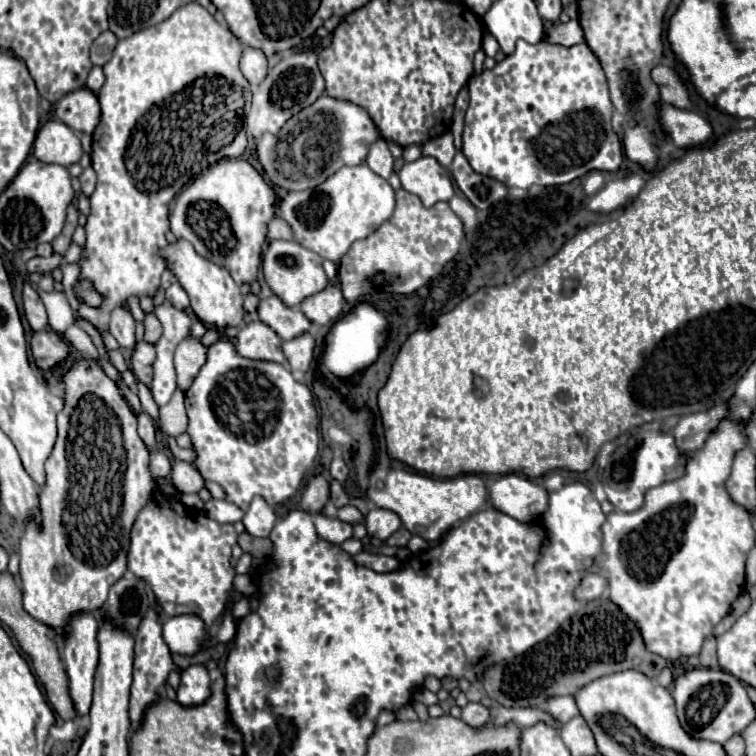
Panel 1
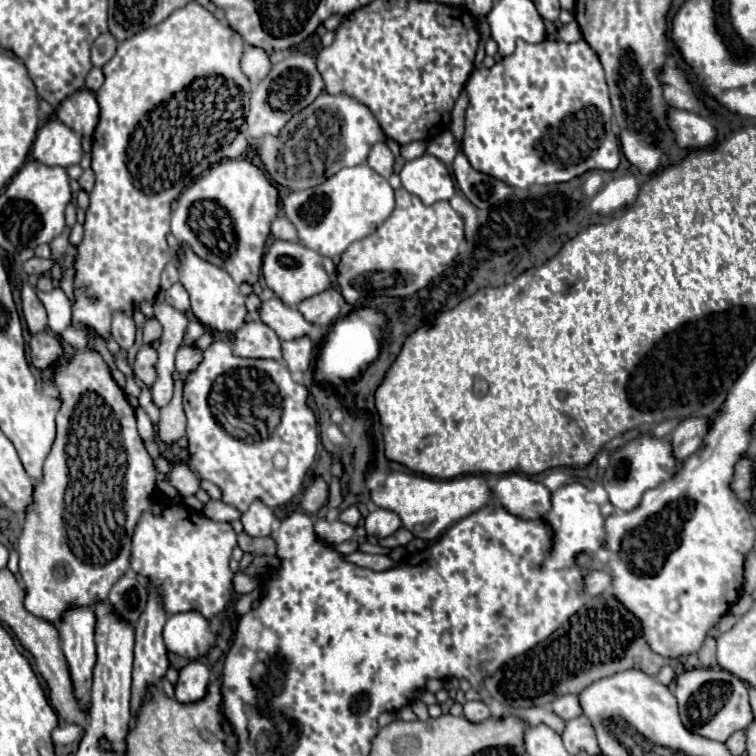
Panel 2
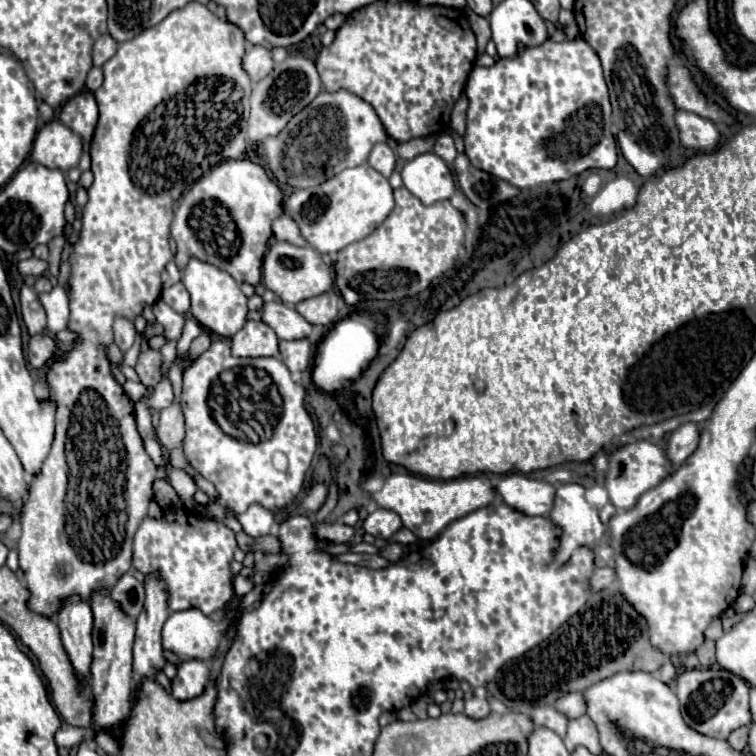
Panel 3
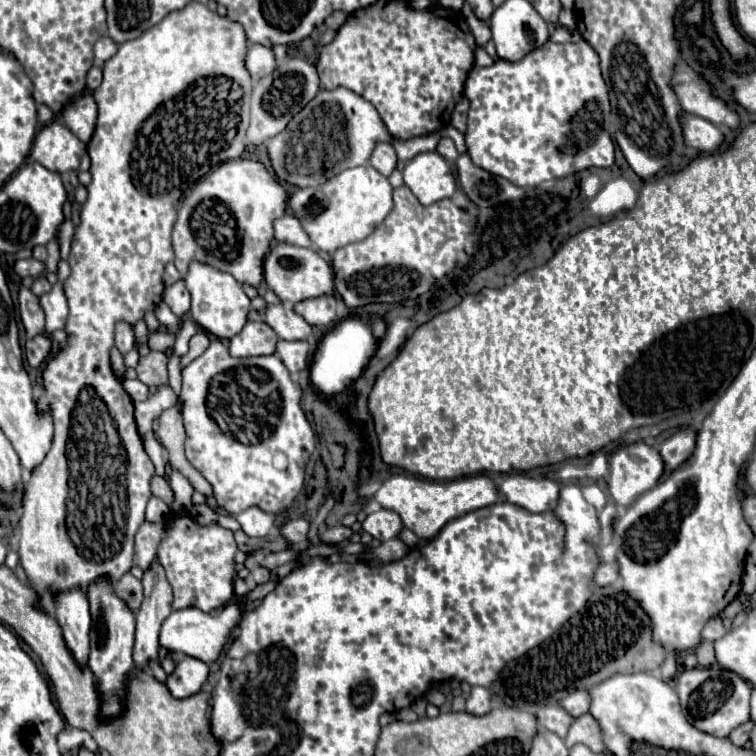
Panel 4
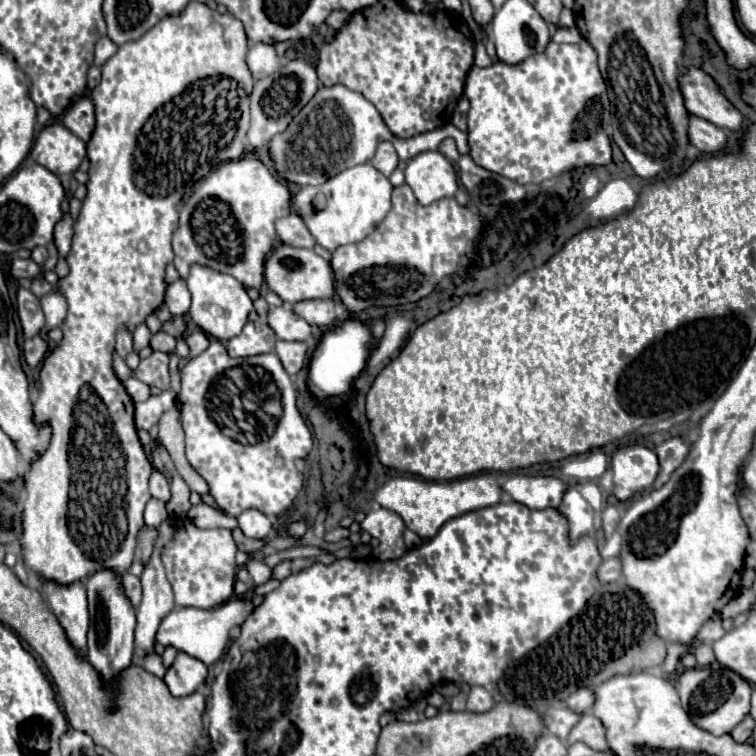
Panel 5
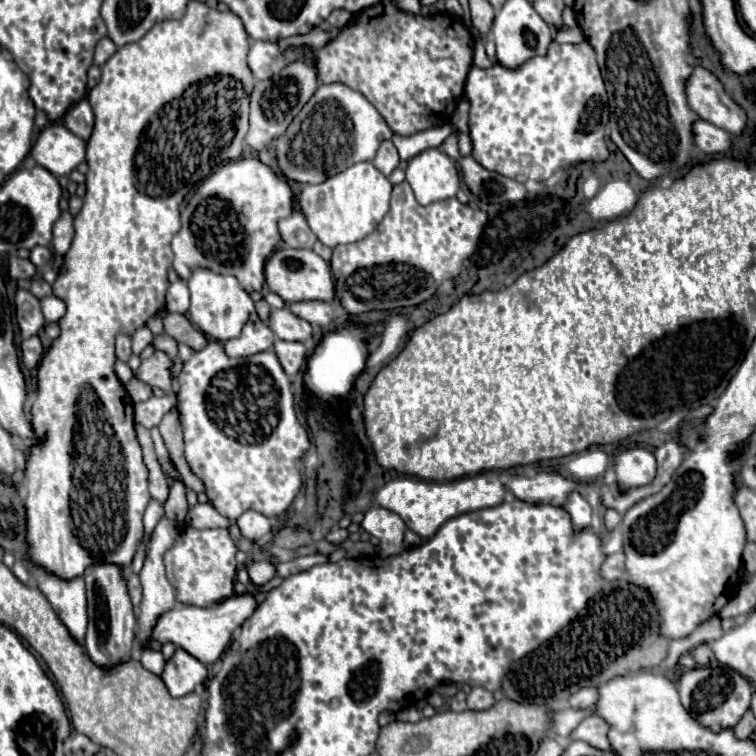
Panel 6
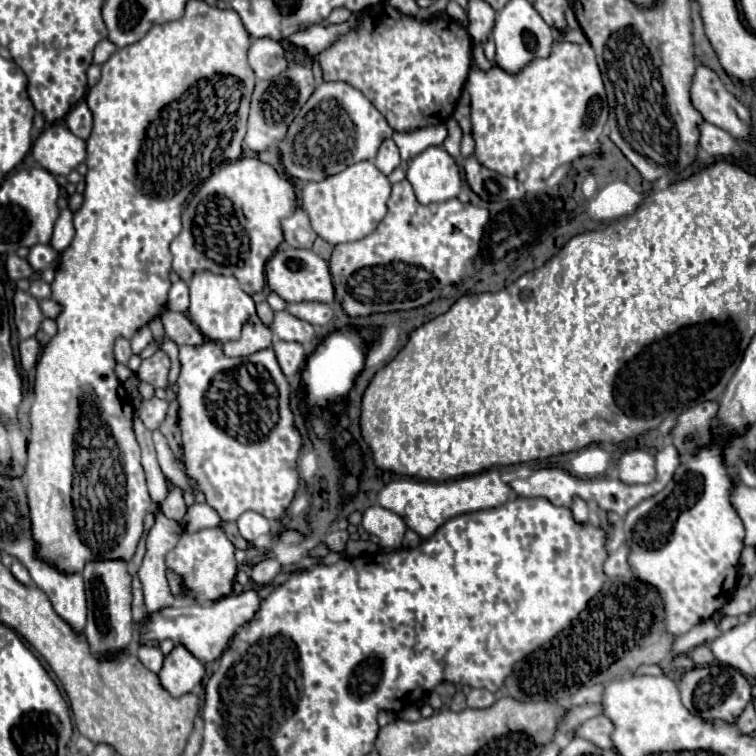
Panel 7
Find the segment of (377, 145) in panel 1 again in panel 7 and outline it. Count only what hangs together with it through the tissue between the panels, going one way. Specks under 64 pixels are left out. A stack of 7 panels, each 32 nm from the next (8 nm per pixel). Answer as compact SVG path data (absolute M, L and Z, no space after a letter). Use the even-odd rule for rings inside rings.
M388 138L388 140L382 142L382 146L380 146L378 154L376 154L374 164L384 174L390 174L394 168L400 166L400 152L398 152L398 148L396 148L396 144L394 144L392 138Z

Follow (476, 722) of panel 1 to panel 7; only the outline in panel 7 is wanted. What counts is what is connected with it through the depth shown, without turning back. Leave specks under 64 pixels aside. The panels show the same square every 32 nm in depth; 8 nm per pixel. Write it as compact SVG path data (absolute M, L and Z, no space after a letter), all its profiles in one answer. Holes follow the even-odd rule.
M474 688L468 694L468 706L470 708L488 708L496 702L496 696L490 690L484 688Z

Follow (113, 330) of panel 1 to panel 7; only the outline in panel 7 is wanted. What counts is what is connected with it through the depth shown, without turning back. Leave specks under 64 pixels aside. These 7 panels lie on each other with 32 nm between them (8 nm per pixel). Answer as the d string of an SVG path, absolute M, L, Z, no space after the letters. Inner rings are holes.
M118 338L116 344L114 344L114 358L116 362L120 364L128 364L128 358L132 356L132 350L130 350L130 342L126 338Z

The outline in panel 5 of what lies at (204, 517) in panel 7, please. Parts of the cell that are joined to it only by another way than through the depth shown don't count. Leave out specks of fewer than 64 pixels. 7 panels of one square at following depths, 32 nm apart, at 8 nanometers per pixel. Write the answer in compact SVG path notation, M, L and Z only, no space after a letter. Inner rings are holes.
M198 504L192 506L188 512L188 520L192 520L192 524L196 524L198 528L236 528L238 522L226 514L222 514L220 510L208 506L208 504Z

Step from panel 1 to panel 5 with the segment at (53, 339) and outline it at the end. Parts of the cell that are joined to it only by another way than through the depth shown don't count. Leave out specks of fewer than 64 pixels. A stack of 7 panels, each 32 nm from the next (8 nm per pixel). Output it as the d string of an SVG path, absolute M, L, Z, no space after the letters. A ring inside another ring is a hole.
M40 336L24 340L24 358L30 368L36 368L46 356L46 342Z

